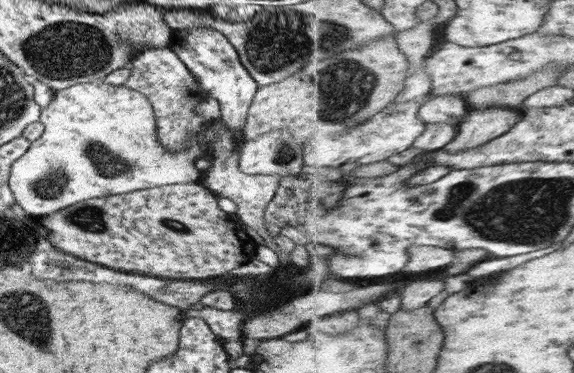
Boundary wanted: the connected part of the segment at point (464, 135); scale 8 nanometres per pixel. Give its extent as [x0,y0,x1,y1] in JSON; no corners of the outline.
[444,107,521,154]

